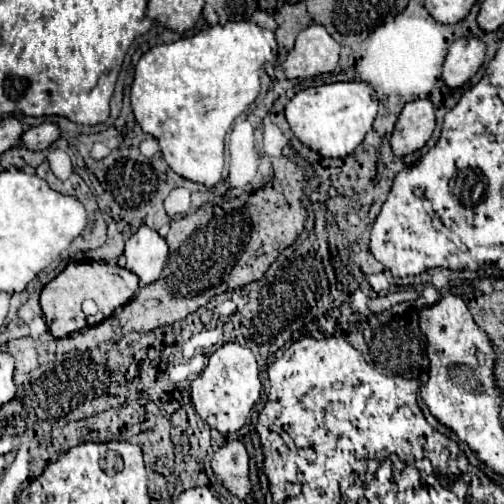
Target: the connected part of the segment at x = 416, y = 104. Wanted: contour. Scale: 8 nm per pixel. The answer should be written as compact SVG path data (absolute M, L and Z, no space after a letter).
M427 98L405 104L391 136L391 148L397 156L411 154L427 144L435 130L435 110Z

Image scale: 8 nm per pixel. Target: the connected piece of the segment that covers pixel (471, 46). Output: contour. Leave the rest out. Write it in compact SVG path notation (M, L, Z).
M475 36L461 38L455 44L451 44L443 64L443 80L447 82L447 86L459 88L471 76L475 76L475 72L485 60L485 52L487 46Z

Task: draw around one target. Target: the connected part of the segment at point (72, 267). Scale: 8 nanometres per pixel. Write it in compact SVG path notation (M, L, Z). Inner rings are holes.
M69 262L67 268L55 280L51 280L41 292L41 308L47 320L49 332L55 338L65 338L71 332L85 328L85 322L89 326L99 324L105 318L109 318L115 312L115 308L127 304L137 292L137 288L139 288L139 278L127 268L109 266L101 262ZM85 300L93 300L97 304L97 314L91 314L91 316L83 314L81 304Z

